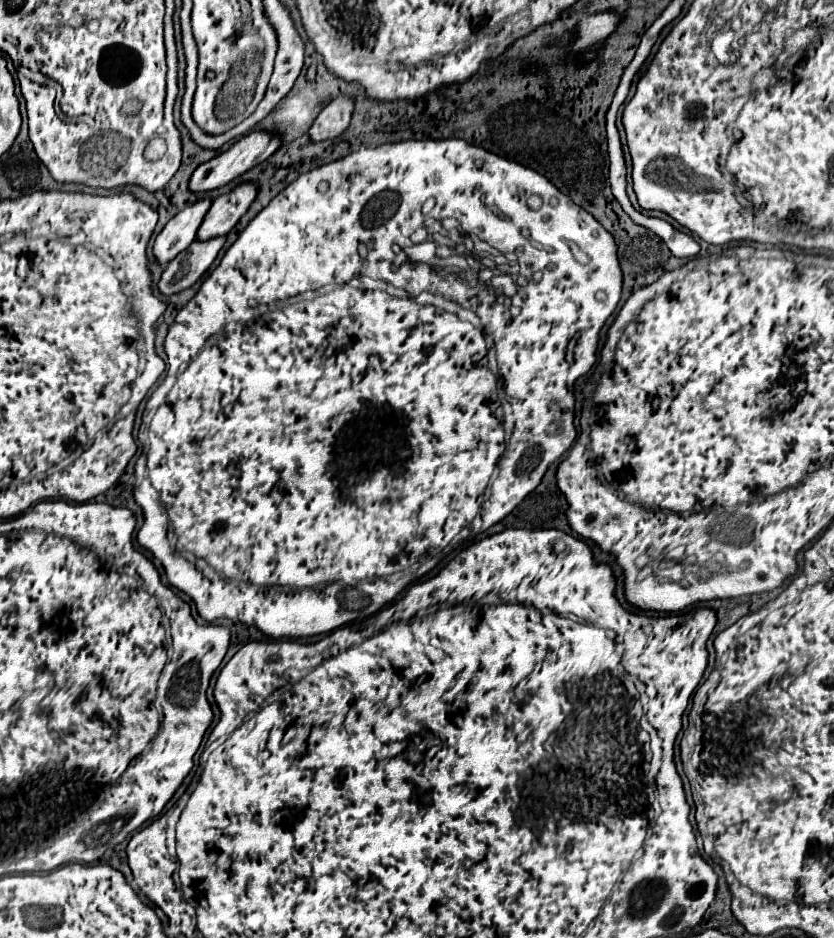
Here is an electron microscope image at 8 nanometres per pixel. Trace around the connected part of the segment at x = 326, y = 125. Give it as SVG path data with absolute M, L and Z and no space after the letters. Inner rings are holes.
M339 96L335 100L331 100L321 110L321 114L315 118L315 122L311 124L309 138L313 142L337 138L349 126L351 114L353 114L353 98L351 96Z

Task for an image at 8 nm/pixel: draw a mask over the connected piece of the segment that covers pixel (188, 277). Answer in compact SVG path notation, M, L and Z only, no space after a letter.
M213 238L209 242L199 242L195 240L185 252L177 254L167 268L163 270L157 288L165 296L179 294L181 290L193 286L205 272L207 268L215 262L225 238Z

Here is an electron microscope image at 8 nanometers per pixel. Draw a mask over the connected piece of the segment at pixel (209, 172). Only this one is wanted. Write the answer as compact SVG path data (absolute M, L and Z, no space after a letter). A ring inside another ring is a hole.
M255 130L255 132L249 132L247 136L241 136L227 152L219 152L215 158L211 158L209 162L195 168L195 172L189 178L189 192L201 194L201 192L209 192L209 190L215 190L215 188L221 188L221 186L229 184L237 176L245 174L253 166L267 160L279 146L281 146L281 138L275 136L275 134L269 134L269 132Z

